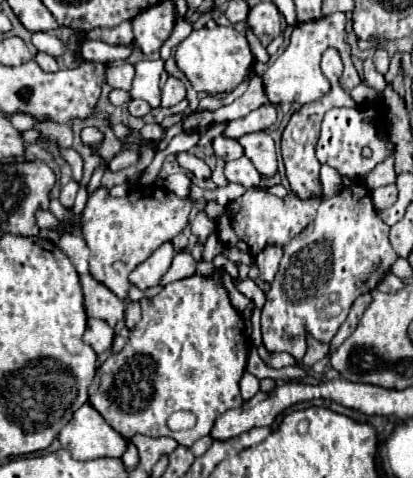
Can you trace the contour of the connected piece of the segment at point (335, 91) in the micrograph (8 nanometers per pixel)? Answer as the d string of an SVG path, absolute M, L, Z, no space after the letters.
M326 49L324 55L322 55L322 63L320 63L320 69L324 73L324 77L328 77L330 81L330 91L326 95L322 95L318 101L314 103L308 103L304 105L302 109L298 109L284 133L282 133L282 159L284 159L284 165L286 165L286 177L290 181L290 187L292 191L300 197L300 199L308 199L308 197L320 197L322 195L322 185L320 185L320 161L316 159L316 143L318 143L318 137L320 137L320 123L322 123L322 117L328 109L332 107L354 107L358 109L360 105L350 97L348 91L344 91L340 87L340 77L342 77L342 61L340 61L340 55L336 49Z

